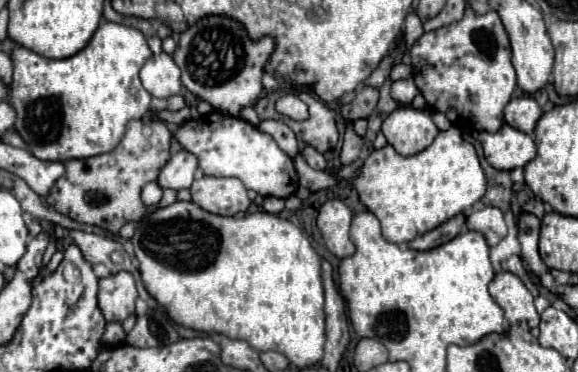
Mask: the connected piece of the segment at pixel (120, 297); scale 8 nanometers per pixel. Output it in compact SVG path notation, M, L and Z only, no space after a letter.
M116 273L112 277L100 279L98 301L104 311L106 321L124 321L128 315L134 313L134 295L136 285L130 273Z

